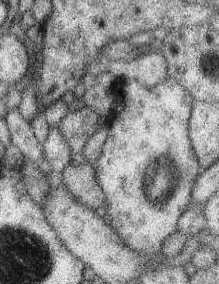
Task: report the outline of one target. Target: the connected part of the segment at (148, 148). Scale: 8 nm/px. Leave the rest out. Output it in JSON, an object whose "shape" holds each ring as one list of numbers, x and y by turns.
{"shape":[[171,77,161,80,155,88,147,89,137,80,115,80,111,87,113,100,108,118,107,138,93,166,94,177,105,194,105,212,111,218,111,228,127,248,153,256,160,254,165,238,177,230,177,219,190,205,193,182,200,166,189,140,189,115,192,97]]}

